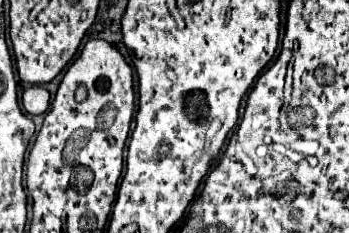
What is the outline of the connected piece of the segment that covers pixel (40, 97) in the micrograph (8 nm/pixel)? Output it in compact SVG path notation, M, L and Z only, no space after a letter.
M30 86L22 94L22 106L28 114L44 114L50 106L50 94L44 86Z

